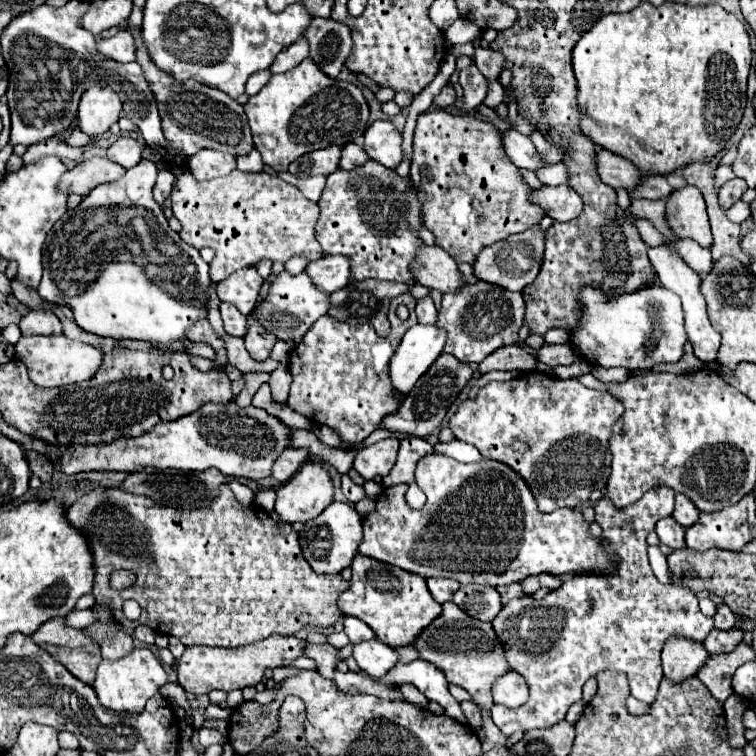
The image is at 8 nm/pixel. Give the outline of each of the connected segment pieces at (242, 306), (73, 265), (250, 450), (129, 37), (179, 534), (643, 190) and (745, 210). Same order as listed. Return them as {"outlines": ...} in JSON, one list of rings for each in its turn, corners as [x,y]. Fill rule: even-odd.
{"outlines":[[[[247,265],[217,283],[217,295],[221,301],[235,305],[243,315],[249,315],[255,309],[261,283],[263,277],[257,273],[255,265]]],[[[141,161],[119,181],[93,189],[47,233],[43,245],[43,279],[37,293],[51,303],[69,305],[77,325],[89,333],[177,345],[185,341],[187,329],[207,315],[209,289],[213,285],[209,263],[169,229],[163,207],[151,195],[157,173],[159,167],[153,161]],[[139,225],[155,229],[155,249],[161,255],[159,285],[153,285],[133,263],[111,263],[111,247],[117,247],[115,237],[133,237],[131,233],[137,233]]],[[[229,401],[225,405],[221,403],[207,403],[201,409],[197,409],[191,415],[185,415],[177,421],[171,421],[169,425],[157,425],[149,433],[143,433],[137,439],[125,439],[125,441],[113,441],[111,445],[99,445],[99,447],[61,447],[61,463],[59,469],[63,473],[79,473],[79,471],[133,471],[141,467],[155,467],[155,469],[181,469],[181,471],[203,471],[203,469],[219,469],[225,475],[235,477],[249,477],[249,479],[263,479],[271,475],[271,465],[277,459],[277,455],[289,445],[289,429],[277,419],[271,417],[265,409],[257,407],[245,407],[241,409],[237,403]]],[[[121,27],[119,33],[111,39],[99,39],[97,41],[97,49],[101,49],[101,53],[109,59],[115,59],[119,63],[129,63],[129,61],[135,61],[135,53],[137,53],[137,47],[135,47],[135,37],[129,29]]],[[[219,485],[217,489],[217,497],[213,499],[213,505],[209,507],[201,507],[201,509],[193,509],[193,511],[185,511],[185,509],[173,509],[173,507],[163,507],[153,503],[147,497],[141,495],[133,495],[133,493],[125,493],[121,489],[105,489],[105,487],[97,487],[93,491],[89,491],[87,495],[83,495],[79,501],[75,501],[67,513],[65,513],[67,521],[85,535],[89,551],[93,555],[93,569],[95,569],[95,585],[93,585],[93,595],[95,595],[95,603],[97,605],[109,605],[113,617],[125,625],[127,629],[135,629],[137,625],[149,625],[151,629],[155,629],[157,633],[163,635],[175,635],[179,639],[185,637],[185,645],[215,645],[215,647],[239,647],[239,645],[249,645],[253,641],[261,641],[273,633],[277,635],[295,635],[301,627],[305,625],[319,625],[319,627],[327,627],[333,625],[339,617],[341,611],[337,609],[337,597],[341,591],[345,591],[349,587],[349,583],[341,577],[341,575],[317,575],[309,563],[303,559],[301,549],[299,549],[299,541],[297,541],[297,533],[293,531],[293,527],[285,521],[273,521],[269,517],[269,513],[257,505],[253,505],[253,509],[241,509],[241,505],[237,505],[235,495],[231,493],[229,485]],[[115,569],[131,569],[137,575],[137,581],[133,587],[125,589],[123,593],[117,593],[109,587],[109,575]],[[125,599],[135,599],[139,603],[139,607],[143,609],[139,621],[129,621],[123,611],[121,605]]],[[[647,175],[645,181],[637,189],[633,189],[631,199],[643,197],[643,199],[667,199],[673,193],[673,187],[667,183],[663,175]]],[[[737,201],[737,203],[735,203],[733,207],[729,207],[725,213],[727,213],[727,217],[735,223],[741,223],[741,221],[745,221],[745,219],[751,215],[751,213],[749,213],[749,205],[743,203],[743,201]]]]}

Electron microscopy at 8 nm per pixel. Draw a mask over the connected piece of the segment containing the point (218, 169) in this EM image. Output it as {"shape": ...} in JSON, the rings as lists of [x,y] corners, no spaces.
{"shape":[[[203,149],[203,151],[187,157],[185,167],[191,171],[191,175],[197,181],[217,179],[217,177],[229,175],[235,169],[235,157],[229,153],[213,151],[213,149]]]}

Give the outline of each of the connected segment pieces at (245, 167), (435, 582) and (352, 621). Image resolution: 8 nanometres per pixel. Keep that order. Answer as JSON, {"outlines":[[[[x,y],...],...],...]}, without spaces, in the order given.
{"outlines":[[[[253,149],[251,153],[243,155],[243,157],[237,157],[237,169],[239,171],[249,171],[249,173],[261,173],[265,167],[261,155],[257,153],[257,149]]],[[[427,579],[427,587],[437,603],[445,603],[453,599],[453,593],[459,589],[455,579]]],[[[345,617],[345,629],[343,629],[349,637],[351,643],[361,643],[361,641],[369,641],[375,637],[373,629],[365,623],[361,623],[357,617]]]]}

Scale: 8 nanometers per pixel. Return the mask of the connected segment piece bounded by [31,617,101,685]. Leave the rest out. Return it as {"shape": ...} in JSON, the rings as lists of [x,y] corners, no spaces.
{"shape":[[[55,617],[43,623],[31,639],[55,661],[63,663],[77,679],[93,683],[93,673],[101,661],[99,645],[83,631],[67,625],[67,617]]]}

